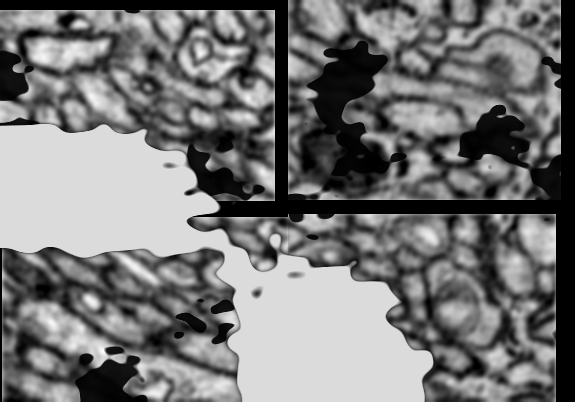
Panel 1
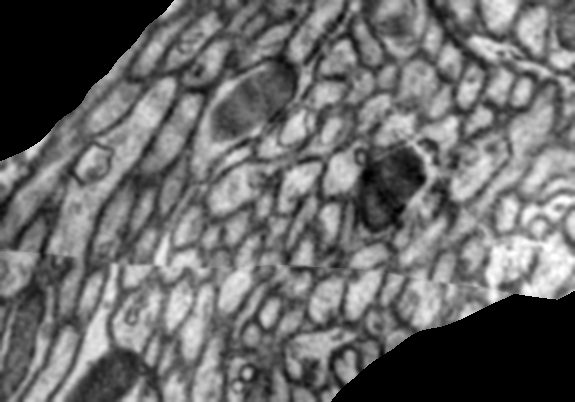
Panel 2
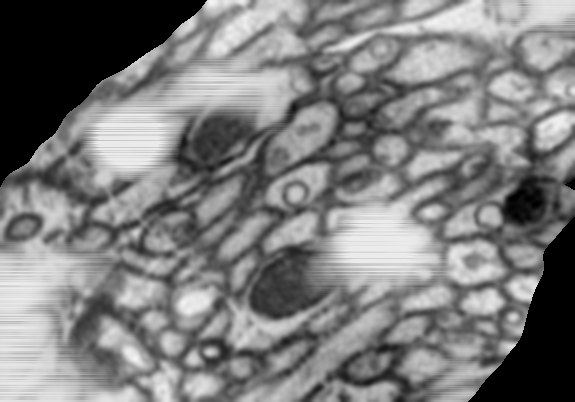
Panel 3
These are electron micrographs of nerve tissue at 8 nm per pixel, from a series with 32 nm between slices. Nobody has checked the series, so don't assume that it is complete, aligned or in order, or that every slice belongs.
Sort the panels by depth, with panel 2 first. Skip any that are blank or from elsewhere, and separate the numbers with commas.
2, 1, 3

